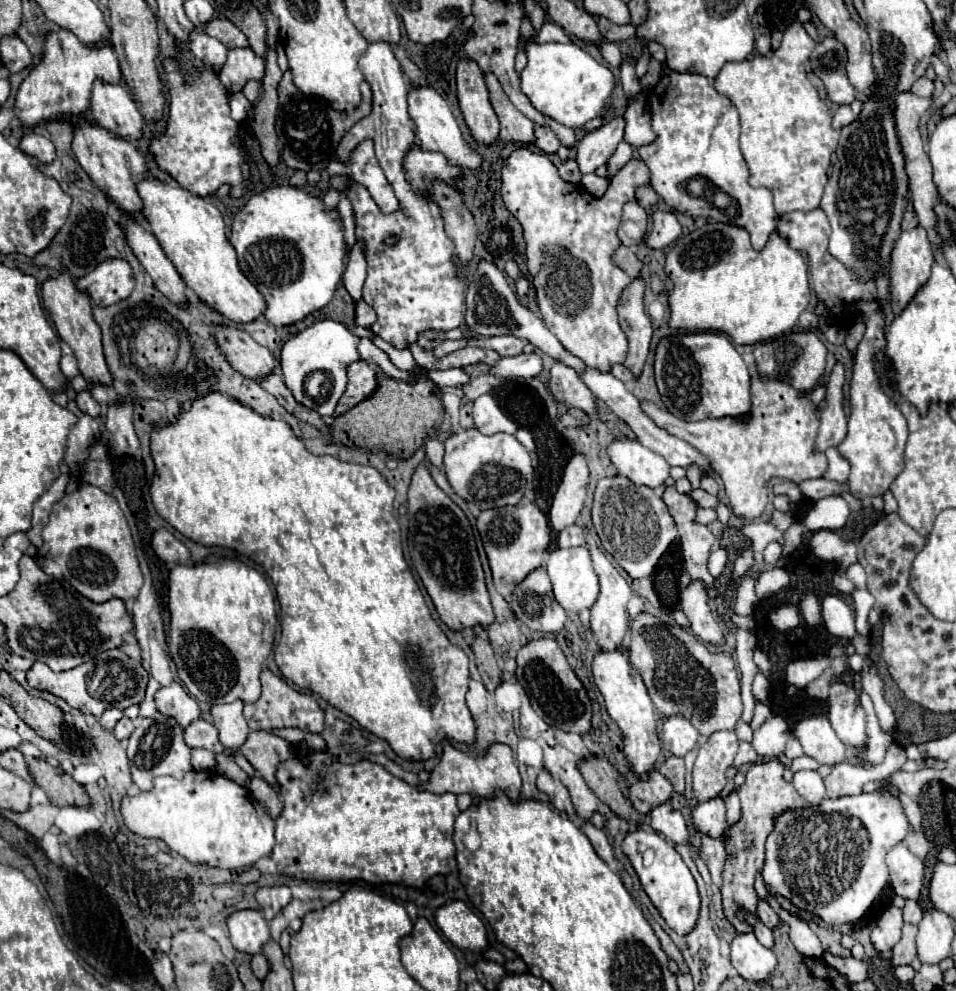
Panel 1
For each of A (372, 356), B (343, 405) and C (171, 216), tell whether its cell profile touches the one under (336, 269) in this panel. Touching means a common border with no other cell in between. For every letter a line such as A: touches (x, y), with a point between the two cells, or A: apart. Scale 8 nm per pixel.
A: apart
B: apart
C: touches (244, 272)

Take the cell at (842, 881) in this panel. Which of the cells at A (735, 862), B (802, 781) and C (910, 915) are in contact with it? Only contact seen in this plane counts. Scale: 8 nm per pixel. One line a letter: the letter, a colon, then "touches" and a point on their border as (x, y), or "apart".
A: touches (774, 828)
B: touches (815, 807)
C: apart

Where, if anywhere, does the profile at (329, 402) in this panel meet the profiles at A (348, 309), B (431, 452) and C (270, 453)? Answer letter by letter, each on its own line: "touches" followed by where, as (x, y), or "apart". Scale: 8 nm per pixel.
A: touches (335, 320)
B: apart
C: apart

